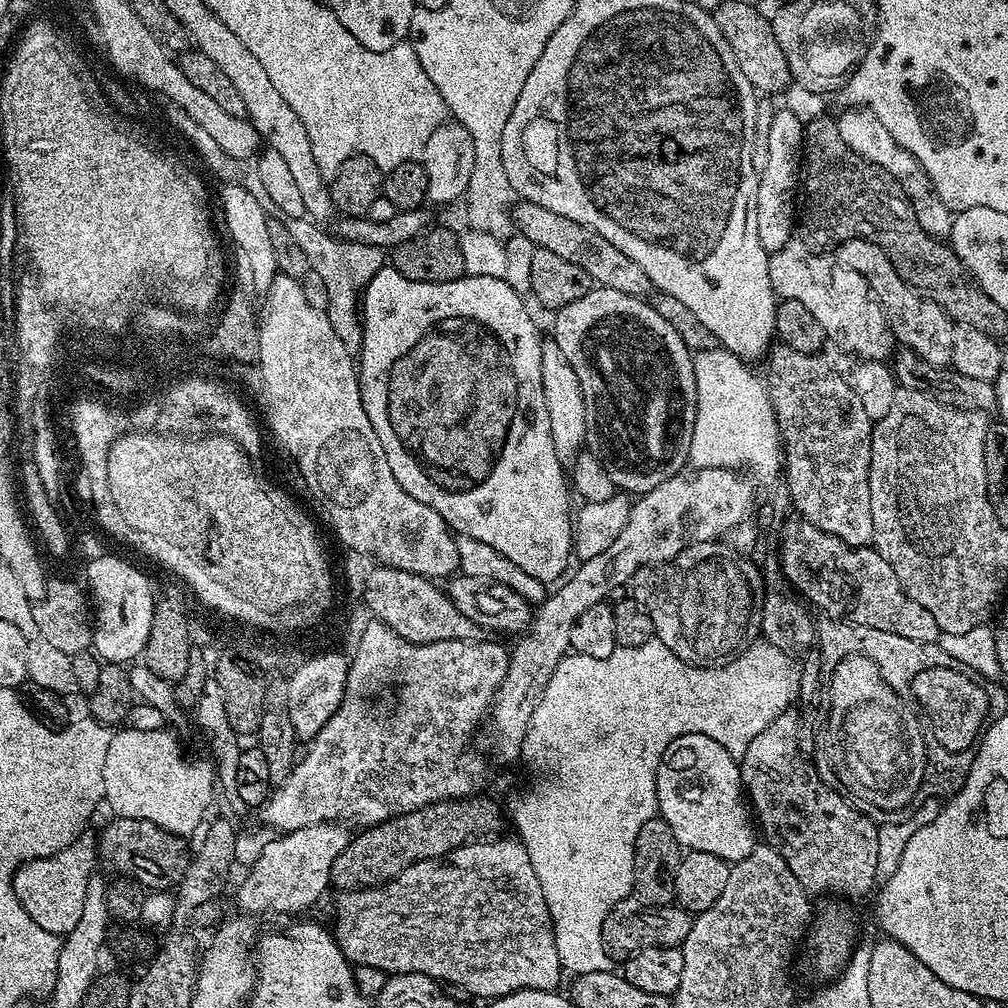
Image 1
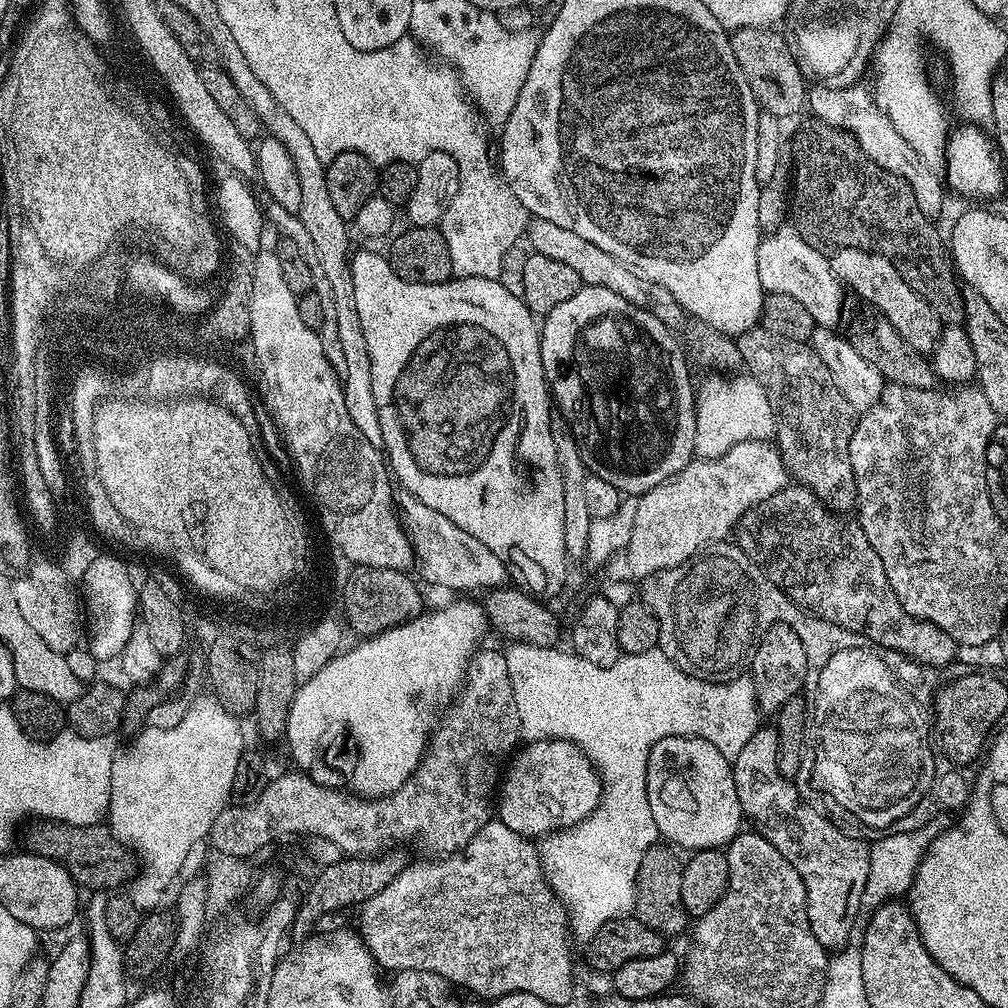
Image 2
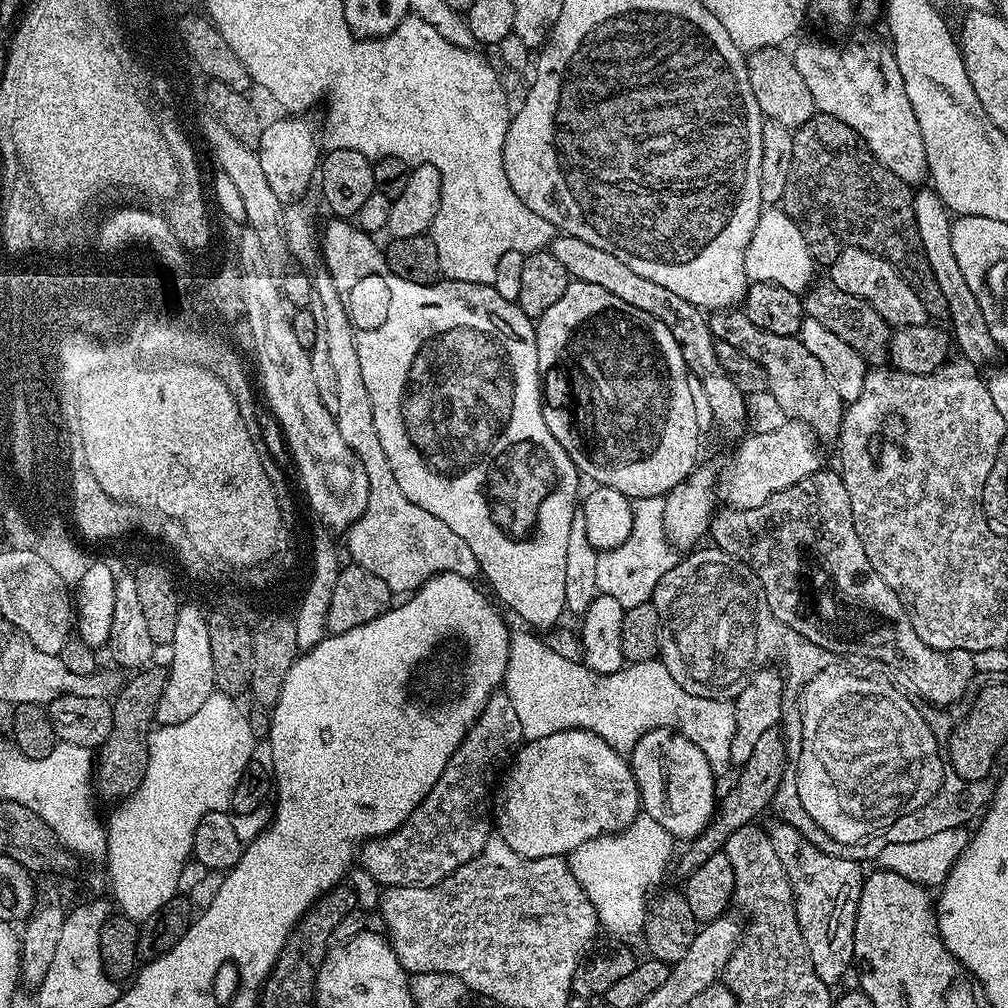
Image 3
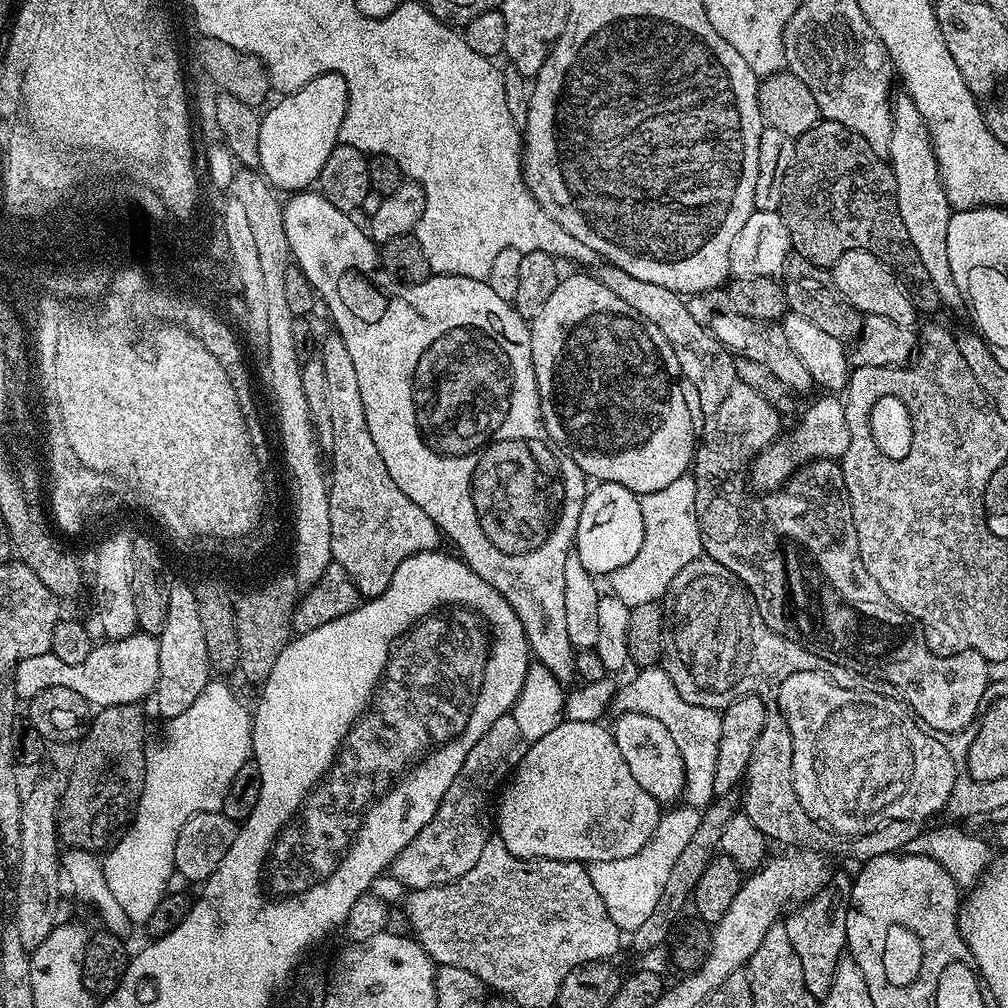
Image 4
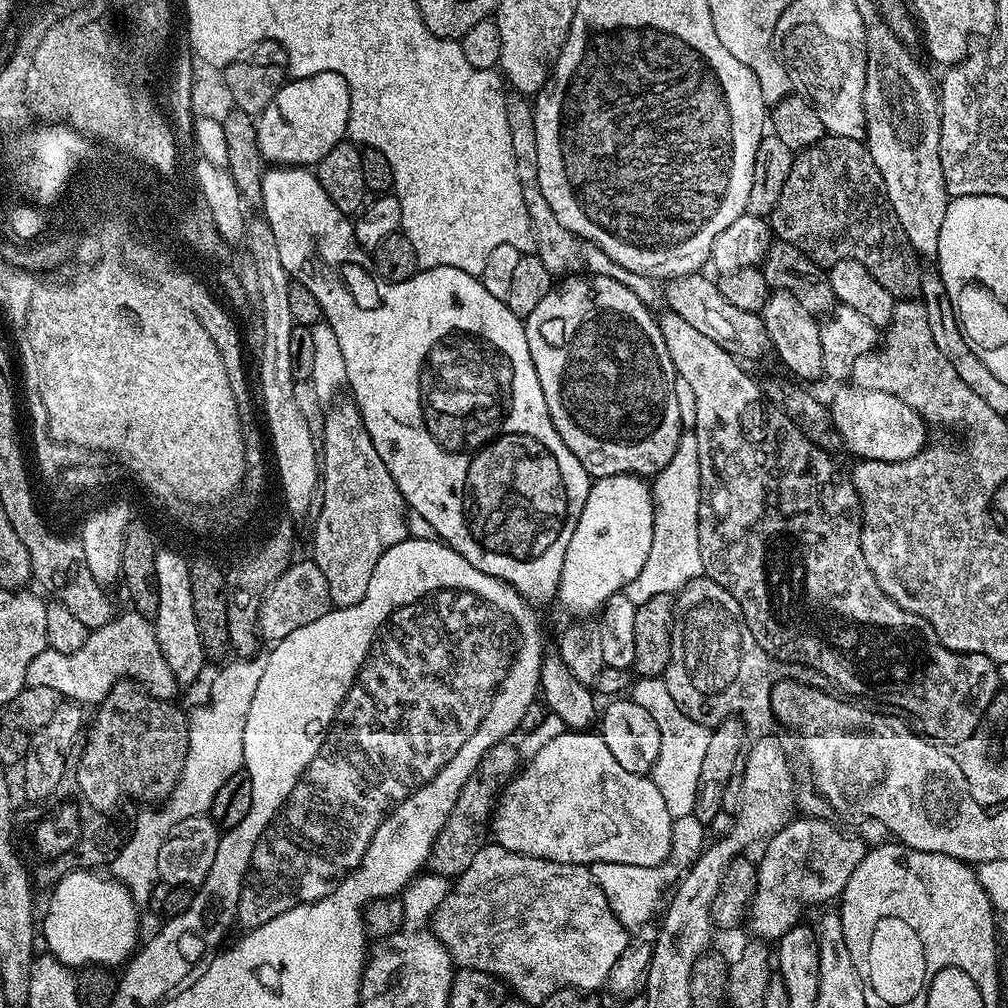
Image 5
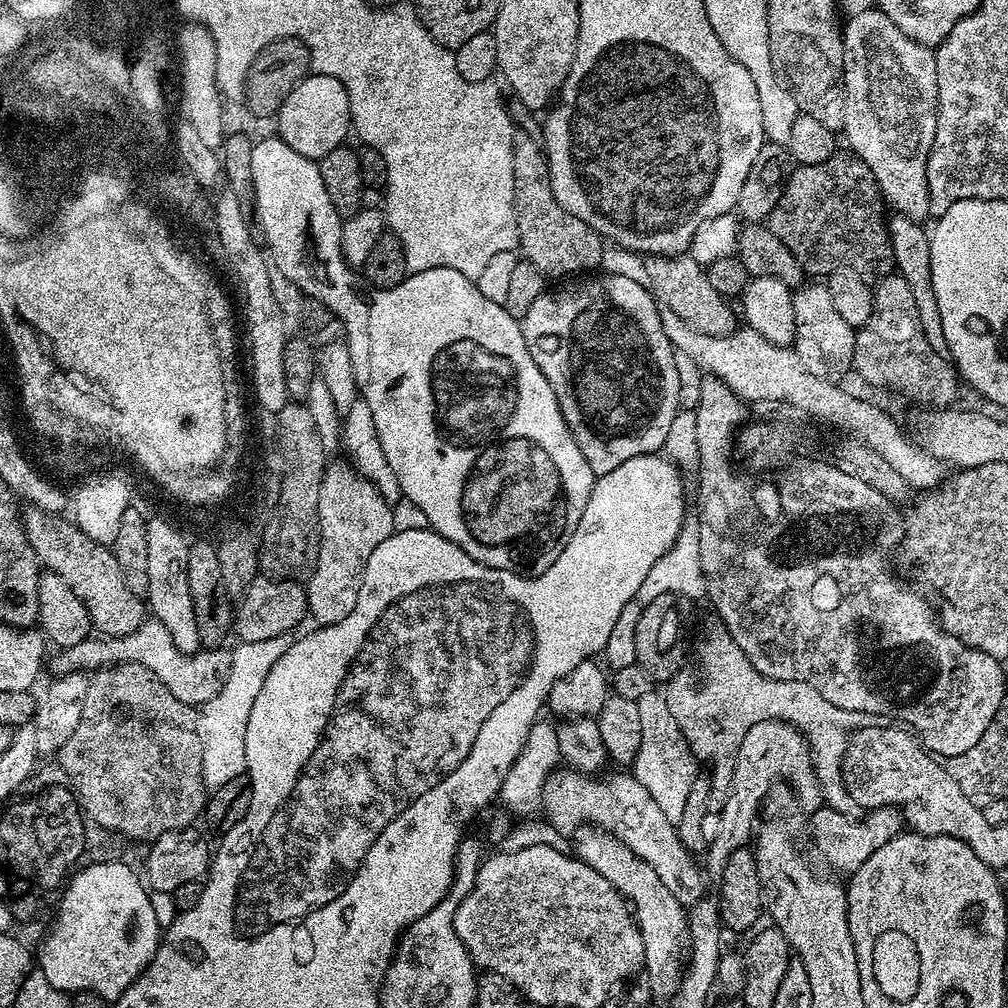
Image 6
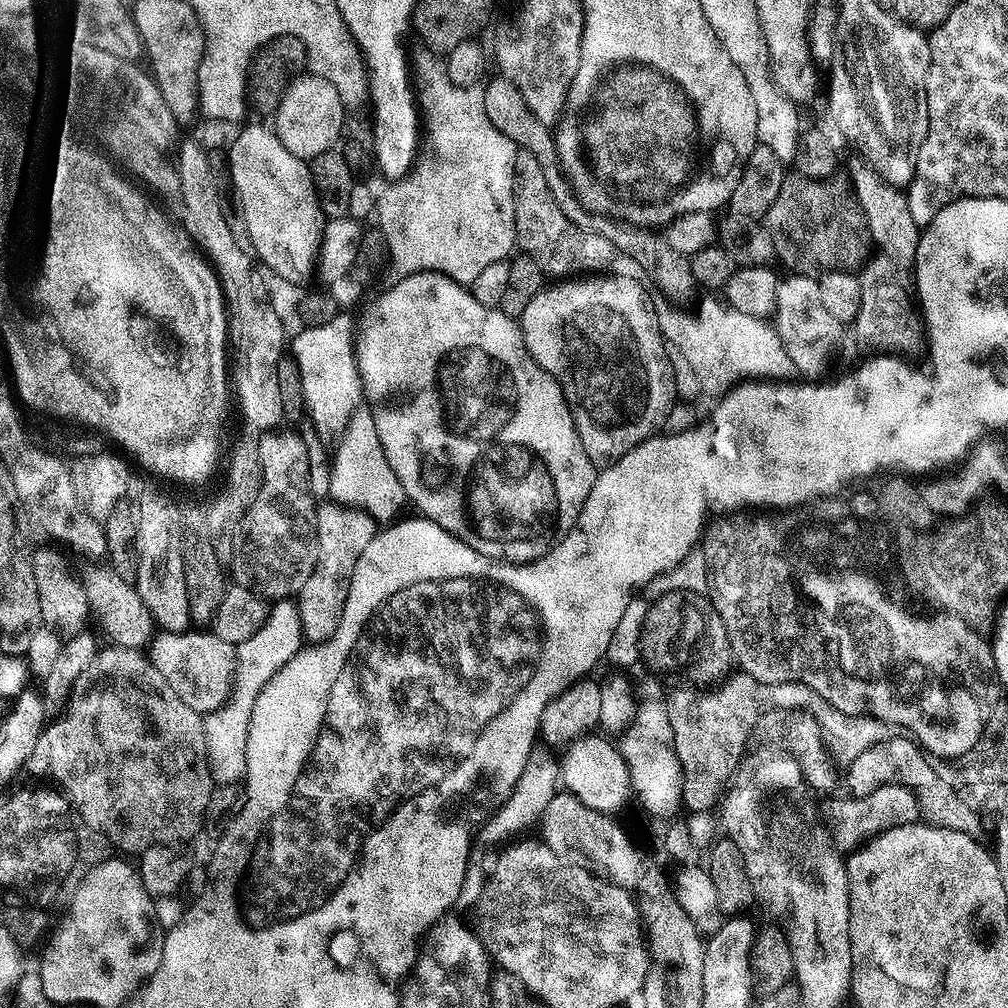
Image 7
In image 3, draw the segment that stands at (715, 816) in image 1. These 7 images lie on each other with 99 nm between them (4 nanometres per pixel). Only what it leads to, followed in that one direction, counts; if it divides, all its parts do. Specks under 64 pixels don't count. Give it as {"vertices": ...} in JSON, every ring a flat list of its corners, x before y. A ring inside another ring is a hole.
{"vertices":[[671,728,650,730,646,734,642,734,642,738,638,738,636,745,631,748,630,763,636,785,640,791,643,815,658,822,669,837,677,836,683,842,695,839,706,830,712,816,716,813,718,803,717,777,712,771,706,754,702,754,702,750,698,750,698,746,694,746,694,742,690,742,690,738,686,738,681,732,673,732]]}

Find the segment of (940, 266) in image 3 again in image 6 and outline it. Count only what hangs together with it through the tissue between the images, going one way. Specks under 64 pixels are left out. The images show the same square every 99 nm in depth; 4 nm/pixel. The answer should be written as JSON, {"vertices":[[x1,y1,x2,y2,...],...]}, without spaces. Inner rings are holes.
{"vertices":[[869,6,861,12,853,14,842,28,842,39,844,42,844,126,842,135,848,139,847,147,855,152,858,159,866,162,866,166,870,166,870,170,876,179,876,185,880,187,883,199,889,205,892,204,897,213,905,216,910,220,917,222,923,221,923,216,929,215,928,210,928,183,926,182,926,162,930,150,934,146,934,130,936,129,936,98,938,94,938,78,936,77,936,53,931,48,927,48,924,44,914,42,910,38,906,38,906,34,902,34,902,30,898,30,898,26,894,26,894,22,890,22,890,18,886,18,886,14,882,14,879,8]]}

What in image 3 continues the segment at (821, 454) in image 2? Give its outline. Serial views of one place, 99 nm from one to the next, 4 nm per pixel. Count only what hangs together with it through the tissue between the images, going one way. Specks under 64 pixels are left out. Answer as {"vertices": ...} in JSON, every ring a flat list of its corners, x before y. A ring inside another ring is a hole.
{"vertices":[[740,310,713,311,707,322,717,341,730,343,762,366,768,379,767,391,772,393,787,419,809,424,821,441,835,441,839,437,846,405,842,398,838,398,838,390,834,390,830,378,826,378,826,370,822,370,818,358,802,346,799,336,770,334,770,330,754,326,754,322,750,322,750,318]]}

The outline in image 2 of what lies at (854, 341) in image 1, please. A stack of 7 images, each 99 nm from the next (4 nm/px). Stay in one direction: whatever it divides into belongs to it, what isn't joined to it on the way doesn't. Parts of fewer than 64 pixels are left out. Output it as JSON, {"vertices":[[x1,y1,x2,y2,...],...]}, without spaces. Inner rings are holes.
{"vertices":[[781,226,769,231,763,237,758,246,758,282,762,282,765,293,787,294,789,298,794,298,806,306,810,318,822,328,835,329,836,323,840,320,840,299,846,296,845,289,842,287,840,279,834,274,831,259,821,249,810,246,802,238,802,234,796,232,795,227]]}

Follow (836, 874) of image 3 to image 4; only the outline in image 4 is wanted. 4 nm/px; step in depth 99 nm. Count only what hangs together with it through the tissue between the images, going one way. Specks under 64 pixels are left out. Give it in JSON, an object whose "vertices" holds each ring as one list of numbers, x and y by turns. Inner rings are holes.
{"vertices":[[825,890,811,900,799,905,787,913,783,926,789,934,790,943,802,962,803,977,810,994,822,998,830,990,836,977,838,962,845,955,848,939,846,938,846,914,848,902,845,893]]}

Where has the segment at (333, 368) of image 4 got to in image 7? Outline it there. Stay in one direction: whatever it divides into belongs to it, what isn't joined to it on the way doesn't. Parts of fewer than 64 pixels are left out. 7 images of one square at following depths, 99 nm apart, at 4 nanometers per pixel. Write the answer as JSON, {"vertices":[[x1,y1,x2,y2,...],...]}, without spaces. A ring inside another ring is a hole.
{"vertices":[[321,503,316,510,320,539,318,566,314,566,314,574,310,574,306,586,302,586,298,594,300,627,303,639,309,645,321,644,332,637,334,630,338,630,358,558,362,558,362,550,370,546,378,531,377,521,359,507,327,503]]}

